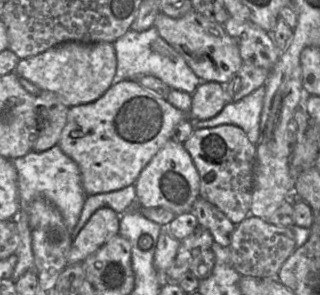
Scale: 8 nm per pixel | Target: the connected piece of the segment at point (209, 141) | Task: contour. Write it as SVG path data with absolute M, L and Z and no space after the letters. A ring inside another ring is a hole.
M219 125L212 128L195 129L184 142L200 177L199 197L216 206L237 225L250 214L256 145L236 125ZM214 172L215 178L207 182L207 173Z

